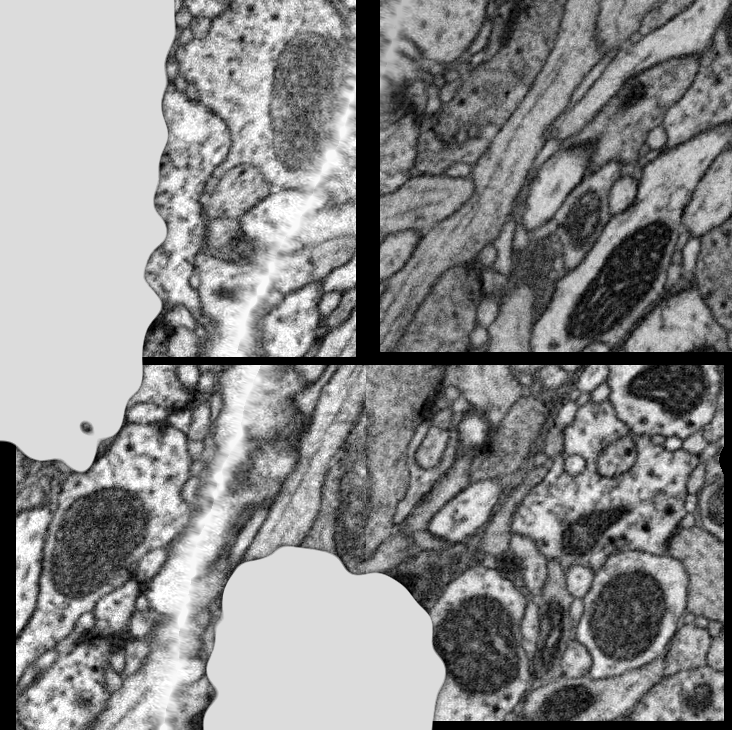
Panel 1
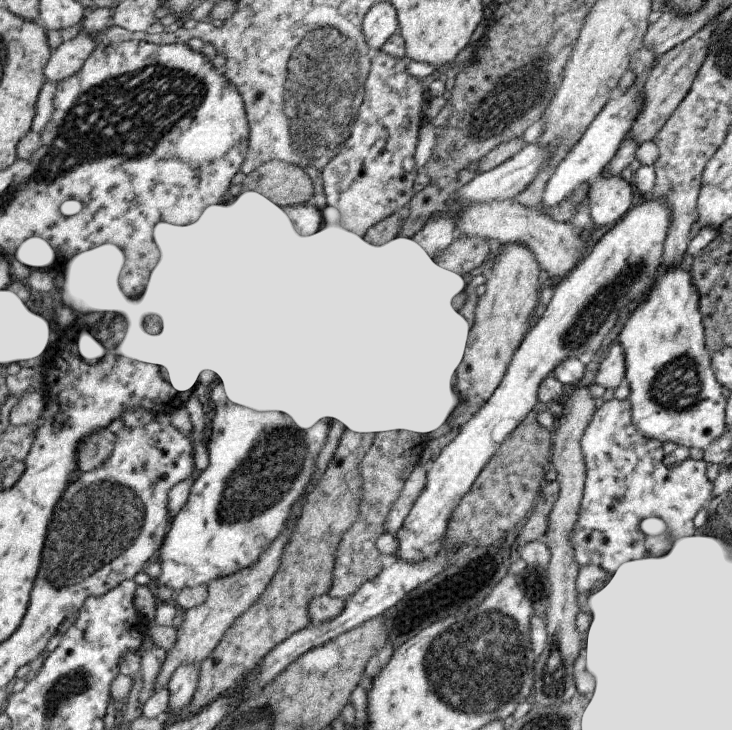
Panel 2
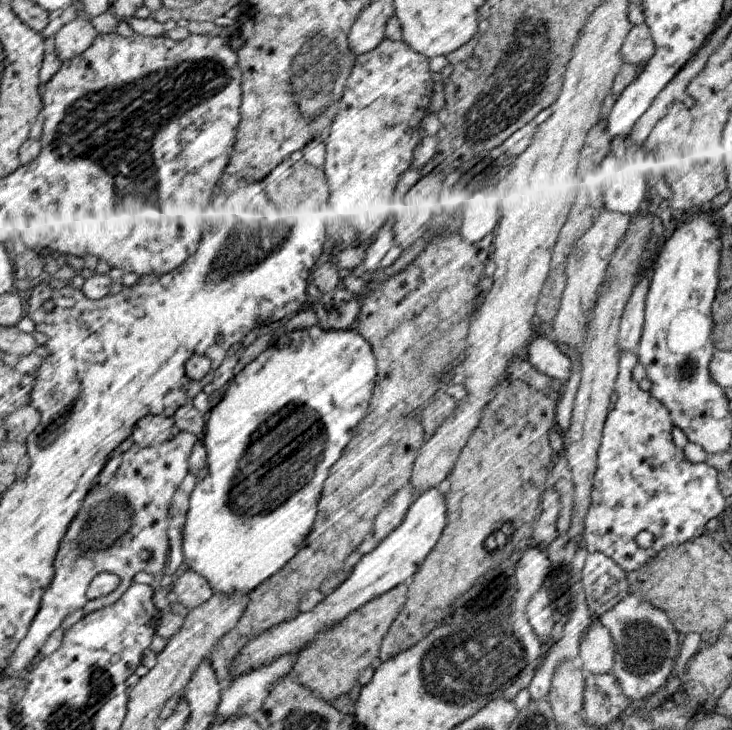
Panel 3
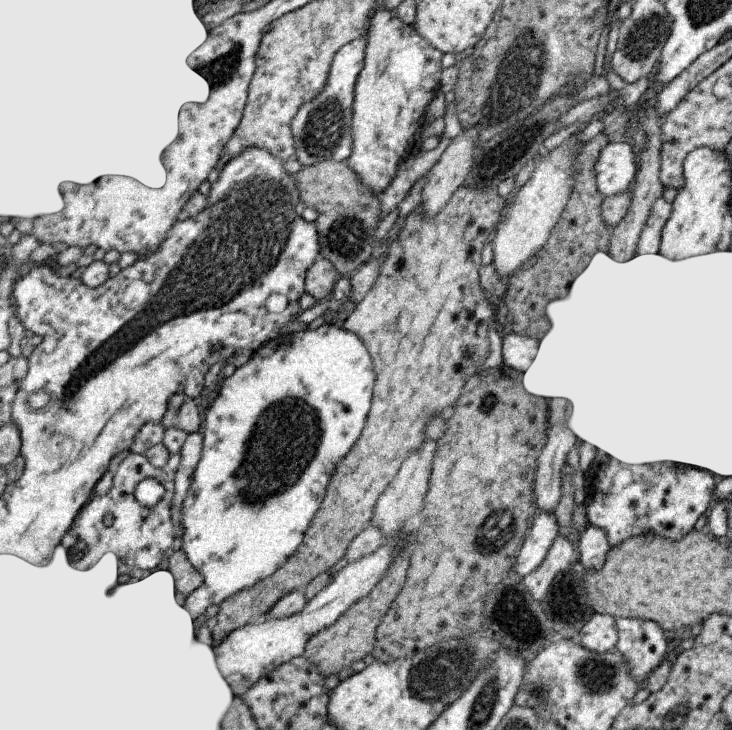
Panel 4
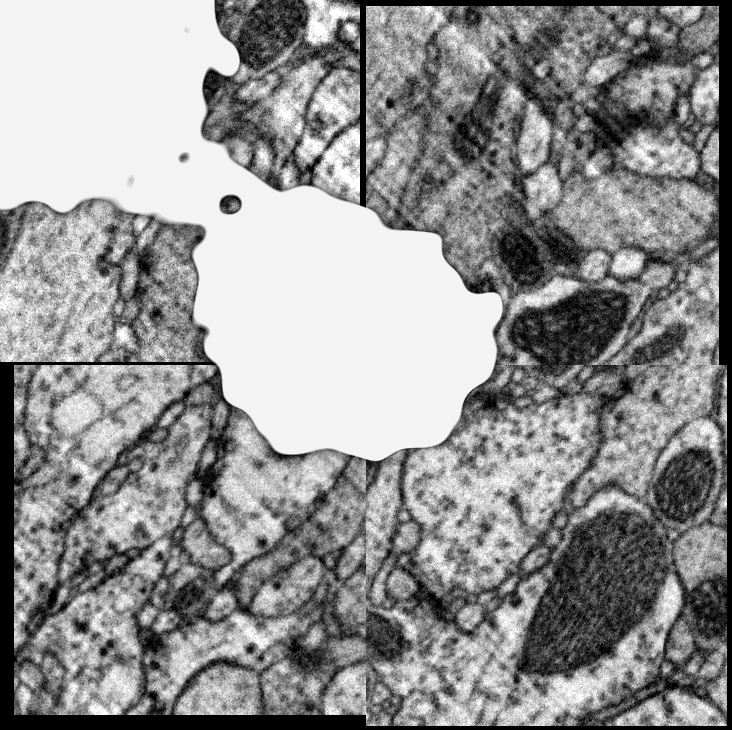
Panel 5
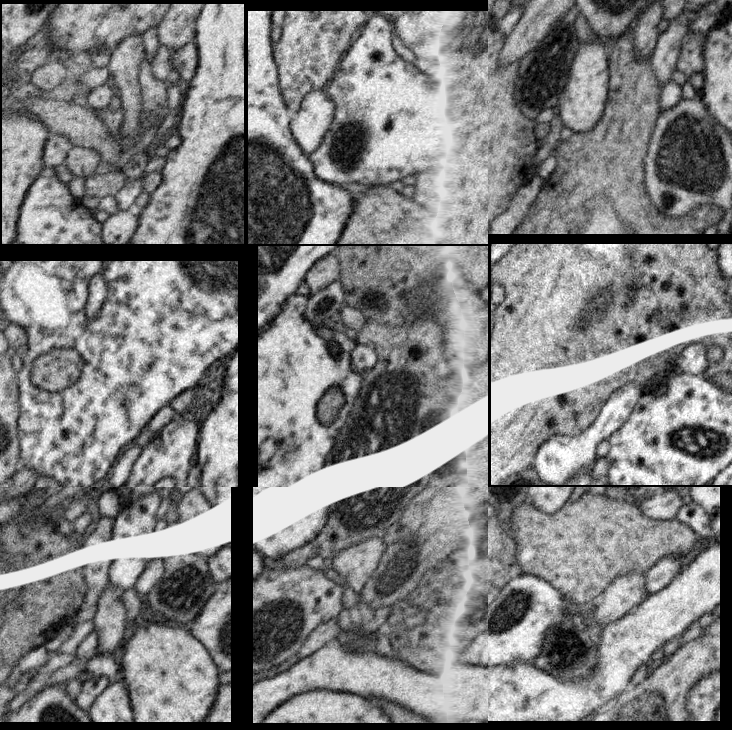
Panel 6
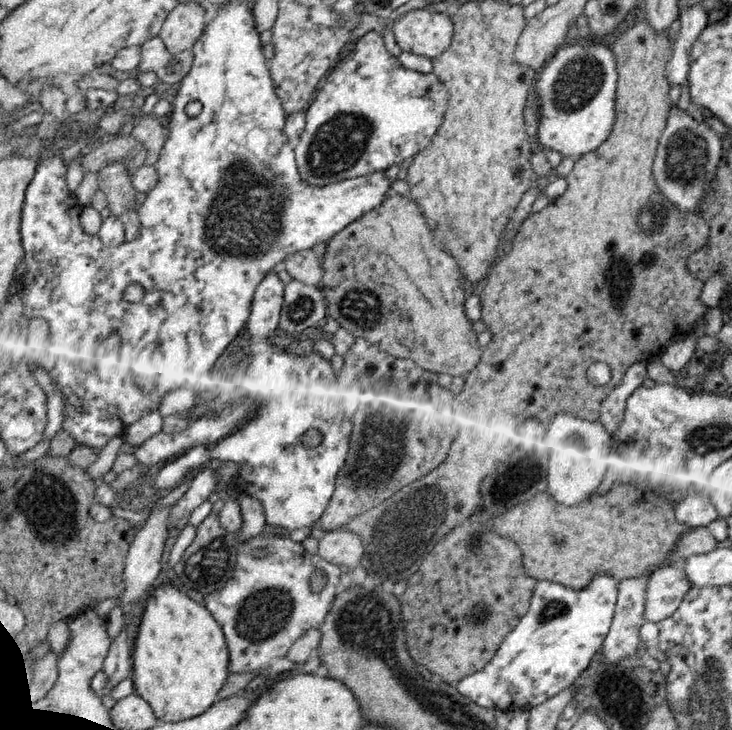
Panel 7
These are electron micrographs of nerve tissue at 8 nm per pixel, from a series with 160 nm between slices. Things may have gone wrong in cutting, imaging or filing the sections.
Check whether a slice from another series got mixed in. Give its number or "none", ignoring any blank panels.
none

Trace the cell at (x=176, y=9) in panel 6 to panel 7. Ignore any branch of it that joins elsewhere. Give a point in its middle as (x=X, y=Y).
(x=186, y=26)

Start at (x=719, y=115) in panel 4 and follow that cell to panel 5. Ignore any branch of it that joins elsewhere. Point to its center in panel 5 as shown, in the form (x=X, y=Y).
(x=343, y=95)

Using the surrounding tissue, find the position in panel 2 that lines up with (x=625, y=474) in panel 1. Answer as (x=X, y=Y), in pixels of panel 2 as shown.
(x=631, y=492)

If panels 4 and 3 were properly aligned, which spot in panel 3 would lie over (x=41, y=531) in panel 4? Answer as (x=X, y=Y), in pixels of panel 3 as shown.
(x=48, y=530)

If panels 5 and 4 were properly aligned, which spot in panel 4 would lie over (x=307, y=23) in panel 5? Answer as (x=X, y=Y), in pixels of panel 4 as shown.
(x=679, y=26)

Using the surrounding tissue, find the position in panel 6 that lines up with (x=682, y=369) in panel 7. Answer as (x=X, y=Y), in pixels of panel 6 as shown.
(x=694, y=368)

